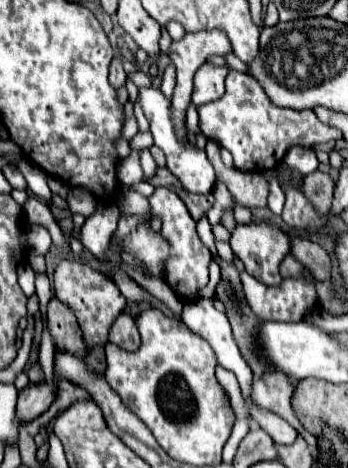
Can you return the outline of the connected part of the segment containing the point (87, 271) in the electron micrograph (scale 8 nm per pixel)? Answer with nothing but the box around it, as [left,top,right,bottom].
[53,260,127,350]

